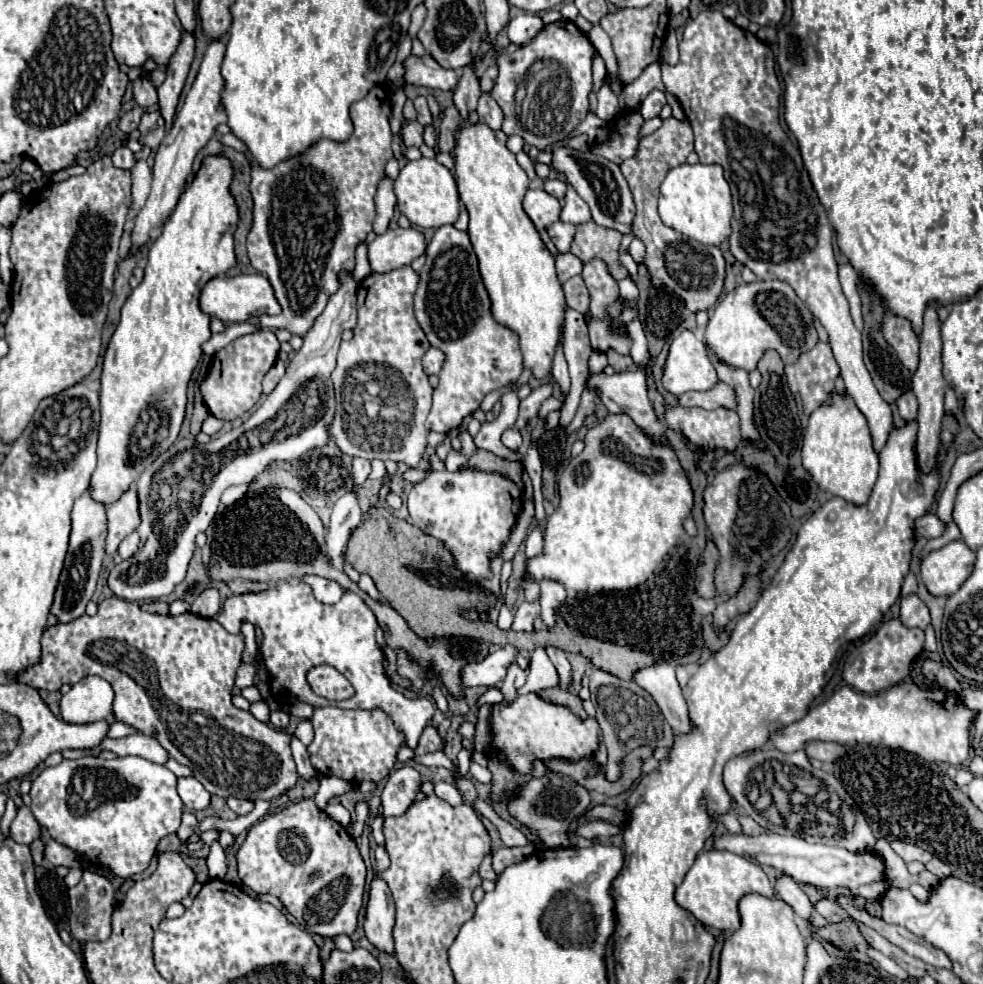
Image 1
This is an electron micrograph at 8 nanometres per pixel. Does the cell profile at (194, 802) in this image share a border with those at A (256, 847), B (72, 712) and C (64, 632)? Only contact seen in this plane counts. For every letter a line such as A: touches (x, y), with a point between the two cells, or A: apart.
A: apart
B: apart
C: touches (202, 784)

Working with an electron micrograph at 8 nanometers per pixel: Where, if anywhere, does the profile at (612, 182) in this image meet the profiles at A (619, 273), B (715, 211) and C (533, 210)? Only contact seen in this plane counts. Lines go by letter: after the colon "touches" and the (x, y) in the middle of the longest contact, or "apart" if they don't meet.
A: touches (607, 226)
B: apart
C: apart

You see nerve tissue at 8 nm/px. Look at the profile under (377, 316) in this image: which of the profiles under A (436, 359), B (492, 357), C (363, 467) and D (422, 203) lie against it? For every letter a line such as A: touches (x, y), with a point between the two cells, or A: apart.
A: touches (421, 362)
B: touches (415, 315)
C: touches (363, 458)
D: apart

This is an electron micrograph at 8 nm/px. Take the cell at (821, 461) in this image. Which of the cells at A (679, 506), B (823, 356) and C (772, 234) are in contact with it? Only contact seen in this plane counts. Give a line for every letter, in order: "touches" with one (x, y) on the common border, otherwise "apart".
A: apart
B: touches (821, 405)
C: touches (866, 421)

